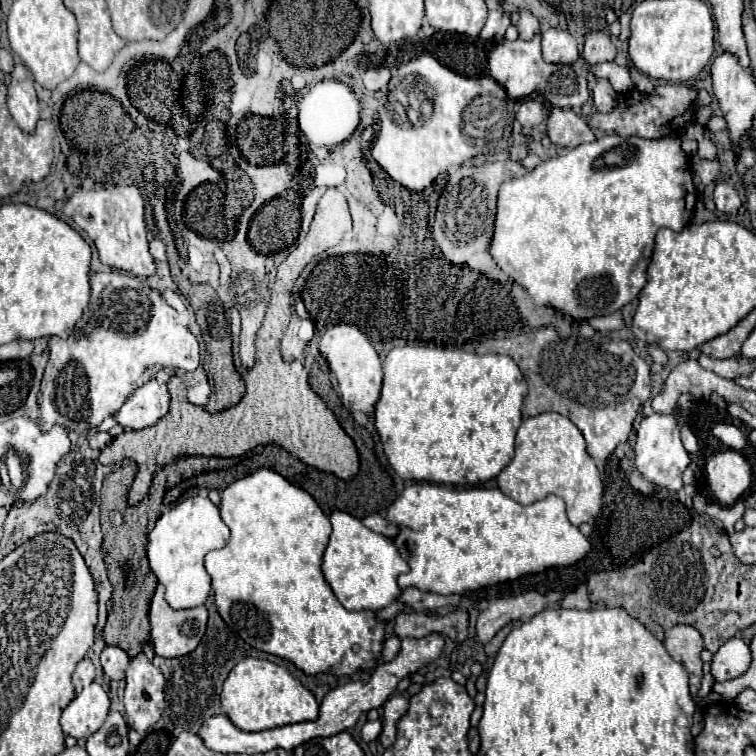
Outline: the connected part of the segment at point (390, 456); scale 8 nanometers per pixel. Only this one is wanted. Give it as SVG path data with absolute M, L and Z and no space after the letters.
M405 324L403 334L399 338L393 338L392 350L390 350L383 360L383 381L381 396L375 404L375 428L381 436L385 456L393 470L403 478L403 480L415 480L415 482L433 482L433 484L445 484L445 486L475 486L479 482L487 482L495 478L513 458L513 444L515 444L515 432L521 424L521 402L527 394L527 382L523 374L519 372L517 364L509 356L499 356L499 354L485 354L477 356L476 353L467 352L462 346L441 346L435 342L421 340L417 330L409 324Z

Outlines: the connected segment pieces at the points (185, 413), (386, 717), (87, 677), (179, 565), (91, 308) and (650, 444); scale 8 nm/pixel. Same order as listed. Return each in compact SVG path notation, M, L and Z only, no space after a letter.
M327 192L327 196L323 196L323 200L319 200L319 212L315 212L315 224L311 224L307 238L303 240L303 244L299 244L295 250L291 250L291 254L281 262L279 270L277 270L277 280L271 288L271 304L267 308L263 326L257 332L257 356L255 356L255 366L247 372L245 382L247 382L247 392L241 398L241 402L233 408L227 408L223 412L217 414L209 414L205 408L199 408L195 404L191 404L187 400L187 388L181 380L181 376L171 376L167 388L171 394L171 406L167 416L163 416L155 426L151 428L143 428L143 430L125 430L123 434L119 434L117 438L113 438L113 442L109 442L103 450L113 450L113 458L111 452L101 460L101 452L98 460L103 465L115 464L125 459L137 462L139 472L135 476L135 482L129 490L129 504L135 506L139 500L145 498L145 494L149 492L153 480L153 474L163 468L165 464L173 462L179 456L221 456L221 458L233 458L244 456L255 446L277 444L281 448L285 448L287 452L291 452L293 456L297 456L301 462L305 462L307 466L313 466L317 470L323 472L331 472L343 480L349 480L351 476L357 474L359 470L359 454L355 450L353 440L345 434L345 430L339 426L337 418L333 416L333 412L325 406L325 402L311 390L311 386L307 384L307 372L303 368L301 362L285 362L281 358L279 352L279 344L281 338L287 330L289 318L292 316L292 289L293 282L297 281L301 270L319 254L323 254L325 250L333 248L335 244L341 242L341 238L345 236L345 232L351 230L351 216L347 216L347 200L343 200L341 192Z
M401 694L391 696L385 706L383 706L383 734L381 734L381 744L391 746L395 742L395 724L399 722L399 716L407 712L409 700Z
M83 658L83 660L77 664L75 672L73 672L73 684L75 684L75 690L79 692L85 684L91 684L93 678L95 678L95 668L93 668L91 660Z
M203 494L187 498L185 502L163 512L155 528L147 536L147 558L157 582L165 586L165 600L171 608L201 606L211 594L211 578L205 572L203 558L209 550L223 548L229 540L229 528L219 516L219 510Z
M115 270L93 272L89 276L89 282L91 300L73 334L65 340L59 336L51 336L49 340L49 364L45 368L39 392L41 430L49 430L55 424L61 424L67 430L75 432L97 428L107 416L115 414L121 408L121 404L135 388L139 388L139 384L153 380L159 370L181 368L193 372L199 366L197 338L183 324L177 322L177 312L165 302L165 298L157 290Z
M675 408L667 414L651 414L647 418L641 420L639 430L637 430L637 442L635 442L635 464L637 470L651 480L653 484L659 484L663 488L669 490L679 490L681 484L681 476L687 470L687 466L691 464L691 456L685 452L683 444L681 444L681 428L679 428L679 420L675 416L675 412L683 412L681 408Z

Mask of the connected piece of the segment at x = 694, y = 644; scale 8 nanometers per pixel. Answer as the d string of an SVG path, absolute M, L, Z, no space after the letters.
M677 624L675 628L665 632L665 648L673 660L683 664L689 674L689 690L695 696L701 688L703 680L703 664L701 664L701 650L703 638L699 636L697 628L689 624Z

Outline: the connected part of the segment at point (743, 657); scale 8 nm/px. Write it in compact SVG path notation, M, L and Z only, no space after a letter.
M743 638L727 640L719 652L713 656L711 674L717 682L727 682L743 676L751 664L751 650Z

